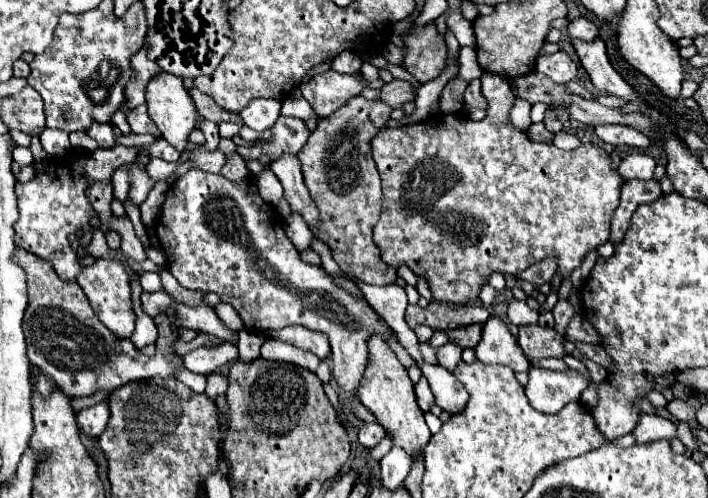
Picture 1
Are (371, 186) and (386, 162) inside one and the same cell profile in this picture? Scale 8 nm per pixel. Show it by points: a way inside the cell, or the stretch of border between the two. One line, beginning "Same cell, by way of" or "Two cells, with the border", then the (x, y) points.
Two cells, with the border (386, 127), (370, 143), (370, 149), (379, 171), (383, 193), (382, 212), (379, 222), (377, 222), (373, 230), (373, 240), (375, 241)

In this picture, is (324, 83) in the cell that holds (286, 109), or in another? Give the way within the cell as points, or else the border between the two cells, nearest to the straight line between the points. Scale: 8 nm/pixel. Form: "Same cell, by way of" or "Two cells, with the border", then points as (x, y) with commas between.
Two cells, with the border (300, 95), (311, 104), (313, 112), (320, 119)

